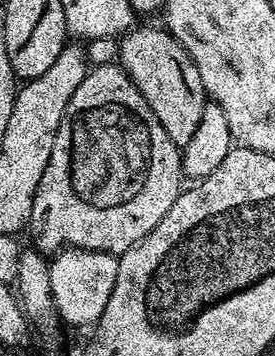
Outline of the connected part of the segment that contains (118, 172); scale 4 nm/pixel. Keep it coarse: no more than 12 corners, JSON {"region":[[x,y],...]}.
{"region":[[120,64],[63,111],[27,233],[56,255],[138,245],[182,150]]}

